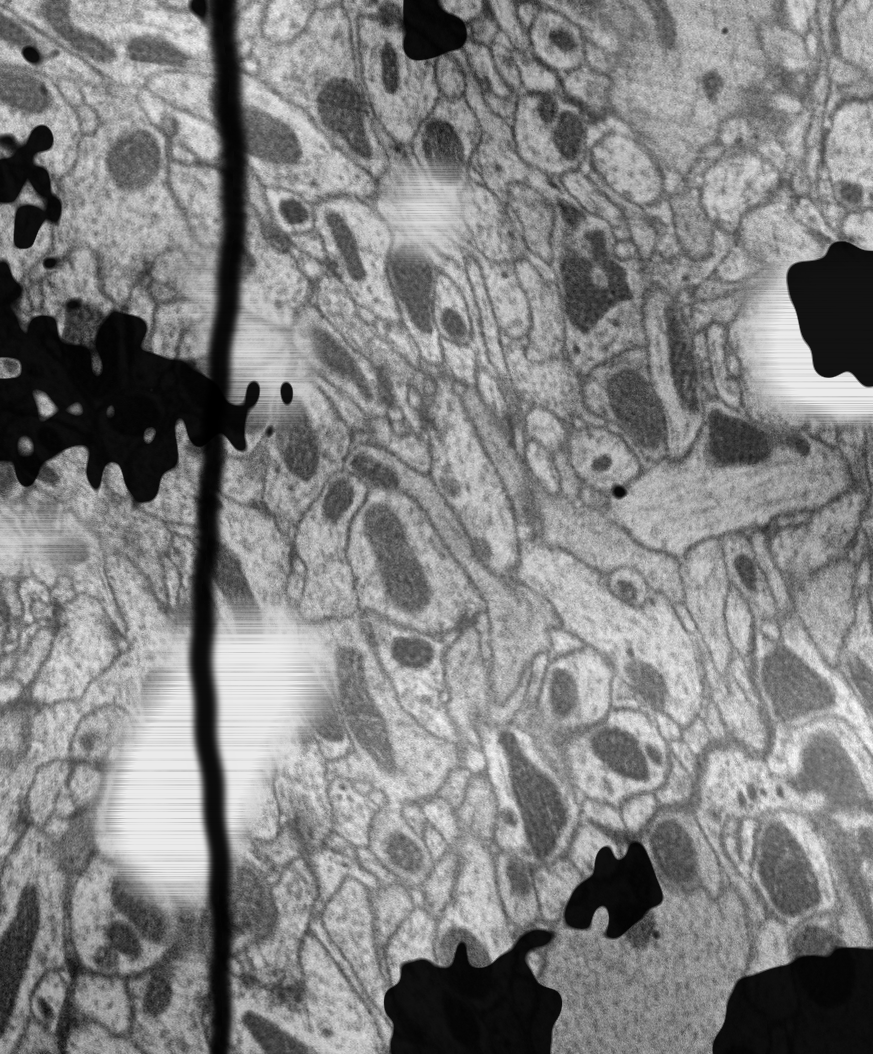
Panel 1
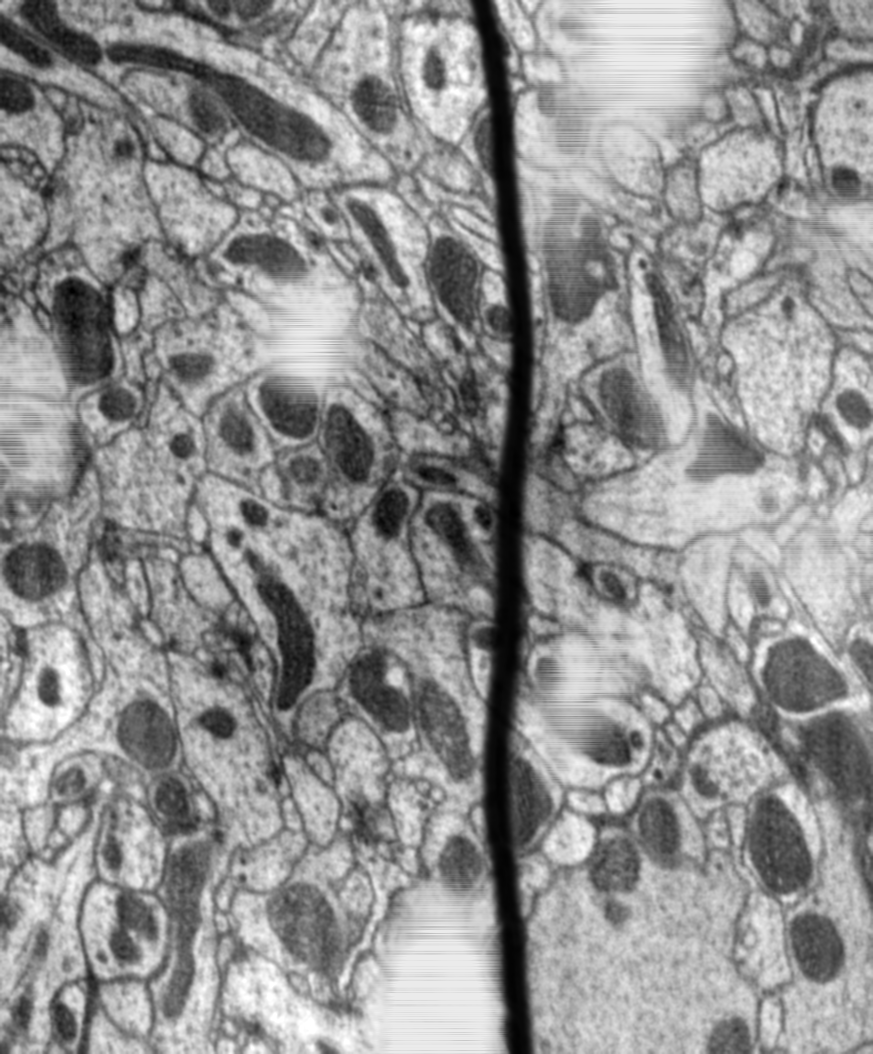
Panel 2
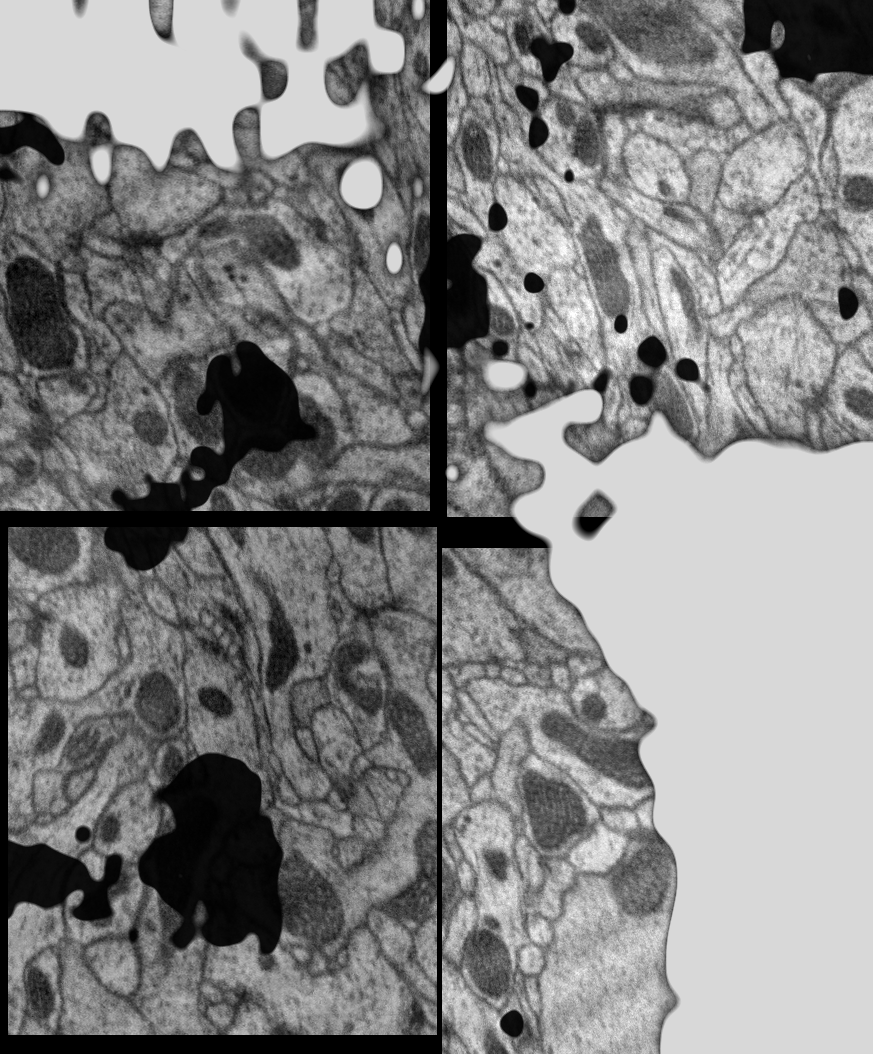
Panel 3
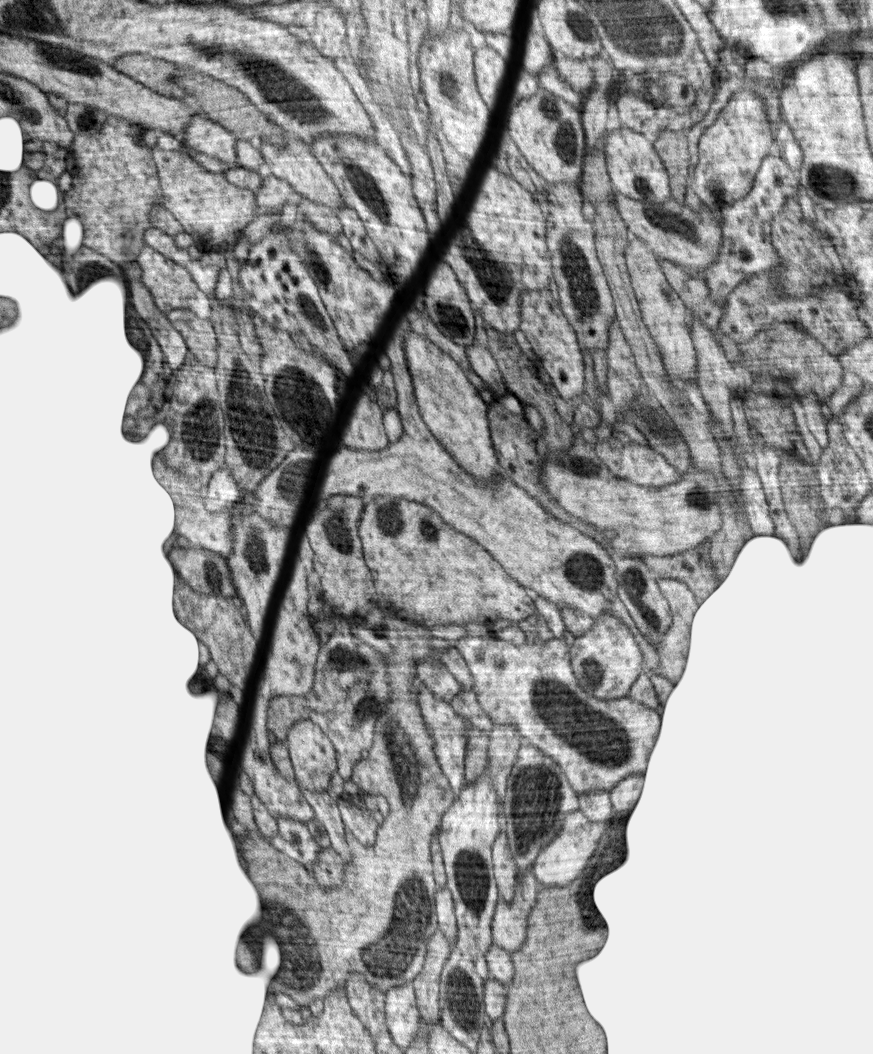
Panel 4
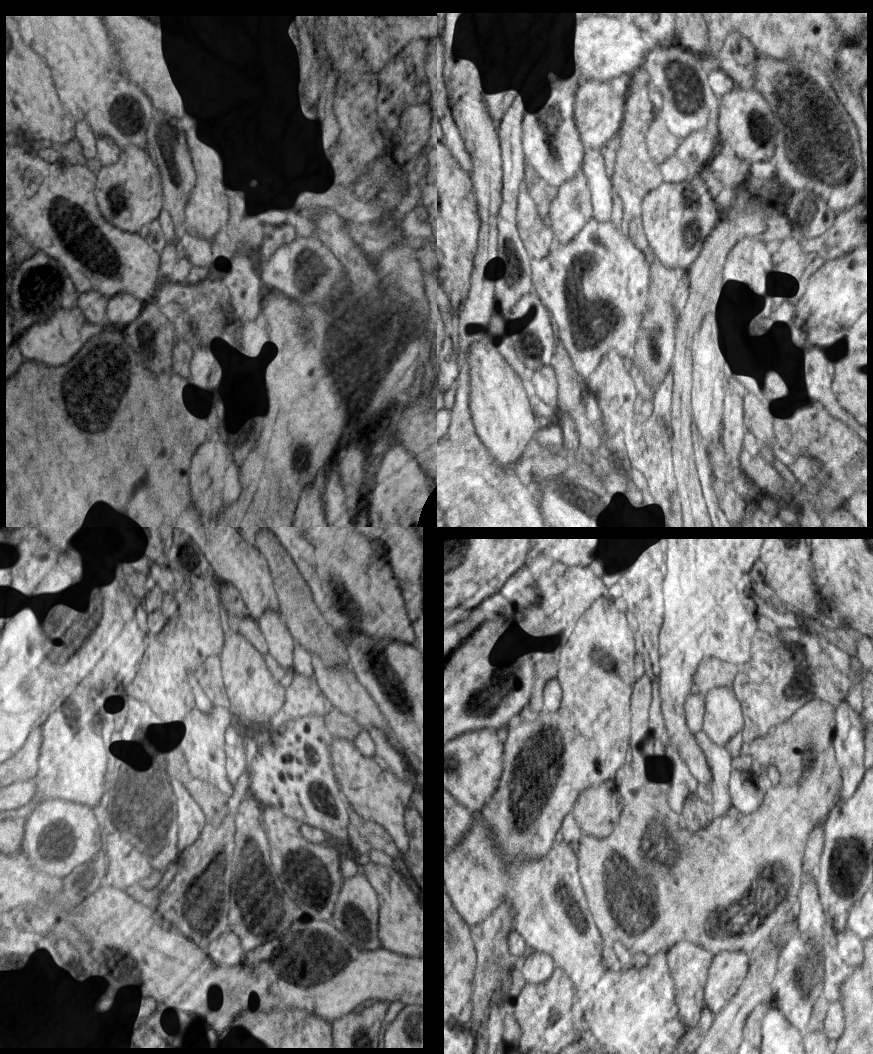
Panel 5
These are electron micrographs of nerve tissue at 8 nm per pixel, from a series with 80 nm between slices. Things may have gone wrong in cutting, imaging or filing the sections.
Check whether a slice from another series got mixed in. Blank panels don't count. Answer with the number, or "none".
none

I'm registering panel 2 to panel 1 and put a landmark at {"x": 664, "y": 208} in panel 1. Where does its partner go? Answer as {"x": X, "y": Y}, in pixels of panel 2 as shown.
{"x": 657, "y": 194}

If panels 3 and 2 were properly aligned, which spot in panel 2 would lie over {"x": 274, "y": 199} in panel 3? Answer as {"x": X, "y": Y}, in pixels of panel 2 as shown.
{"x": 282, "y": 221}

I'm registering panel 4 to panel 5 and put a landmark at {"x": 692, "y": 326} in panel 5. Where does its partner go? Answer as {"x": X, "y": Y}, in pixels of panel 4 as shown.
{"x": 609, "y": 244}

